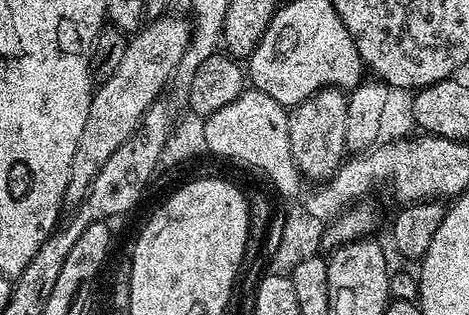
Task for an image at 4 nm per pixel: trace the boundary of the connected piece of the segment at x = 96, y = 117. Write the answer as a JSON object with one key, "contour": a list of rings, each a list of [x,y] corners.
{"contour":[[[165,16],[151,19],[140,27],[135,35],[129,37],[128,47],[122,55],[122,61],[118,64],[118,72],[110,76],[110,80],[99,83],[95,87],[90,104],[90,112],[86,116],[86,128],[82,128],[82,136],[78,136],[78,148],[74,152],[74,160],[70,164],[70,180],[64,193],[65,203],[69,207],[79,206],[80,201],[88,195],[88,189],[94,184],[94,176],[102,172],[102,164],[110,160],[110,156],[121,144],[126,144],[130,136],[140,127],[144,114],[161,97],[160,92],[164,85],[171,80],[180,69],[180,61],[186,52],[189,42],[192,40],[192,24],[184,16]]]}

